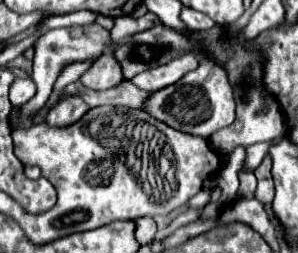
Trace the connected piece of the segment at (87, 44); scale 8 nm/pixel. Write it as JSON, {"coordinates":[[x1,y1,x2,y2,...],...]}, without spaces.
{"coordinates":[[92,22,92,24,86,24,86,26,68,26,68,28,54,28,54,30,48,30,46,34,42,34,36,42,34,42,34,82,38,86,38,92,36,96,26,102,20,112,18,112,18,122,16,122,16,128,24,128,28,124,28,114,34,114,38,112,48,96,50,96,50,88,54,86,58,74,62,72,64,66,72,64,72,62,82,62,82,60,88,60,88,58,94,58,94,56,100,56,102,50,106,48,108,44,108,30,102,28,100,24]]}

